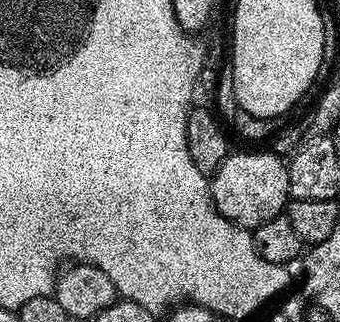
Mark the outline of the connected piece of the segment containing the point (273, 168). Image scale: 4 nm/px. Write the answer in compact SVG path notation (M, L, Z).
M232 151L210 177L211 200L220 214L242 228L253 230L269 218L284 215L289 203L287 164L271 152Z

